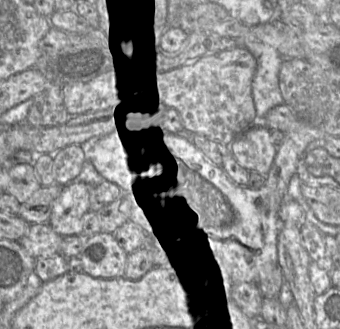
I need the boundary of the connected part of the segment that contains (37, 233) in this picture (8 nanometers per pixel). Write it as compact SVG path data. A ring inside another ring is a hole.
M49 224L30 225L20 244L35 259L60 255L61 240Z

